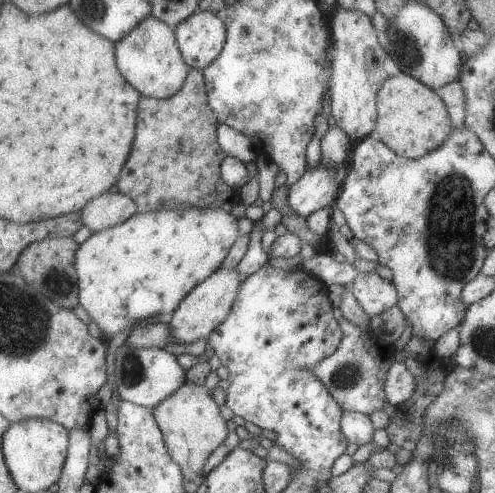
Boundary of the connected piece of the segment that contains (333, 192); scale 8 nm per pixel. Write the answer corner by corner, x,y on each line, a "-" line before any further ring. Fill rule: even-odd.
320,163
319,167
315,167
315,169
306,169
301,179
289,186
288,203
297,215
306,219
315,211
335,203
339,189
338,176

